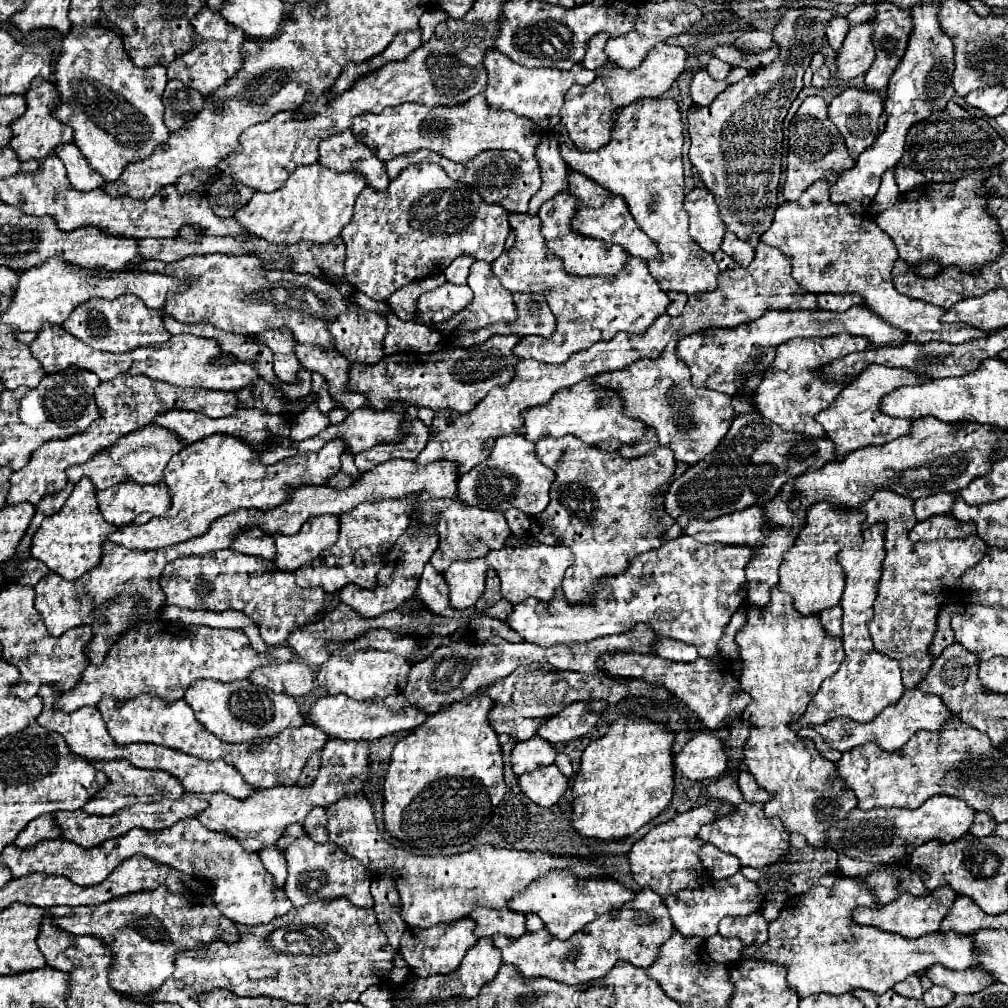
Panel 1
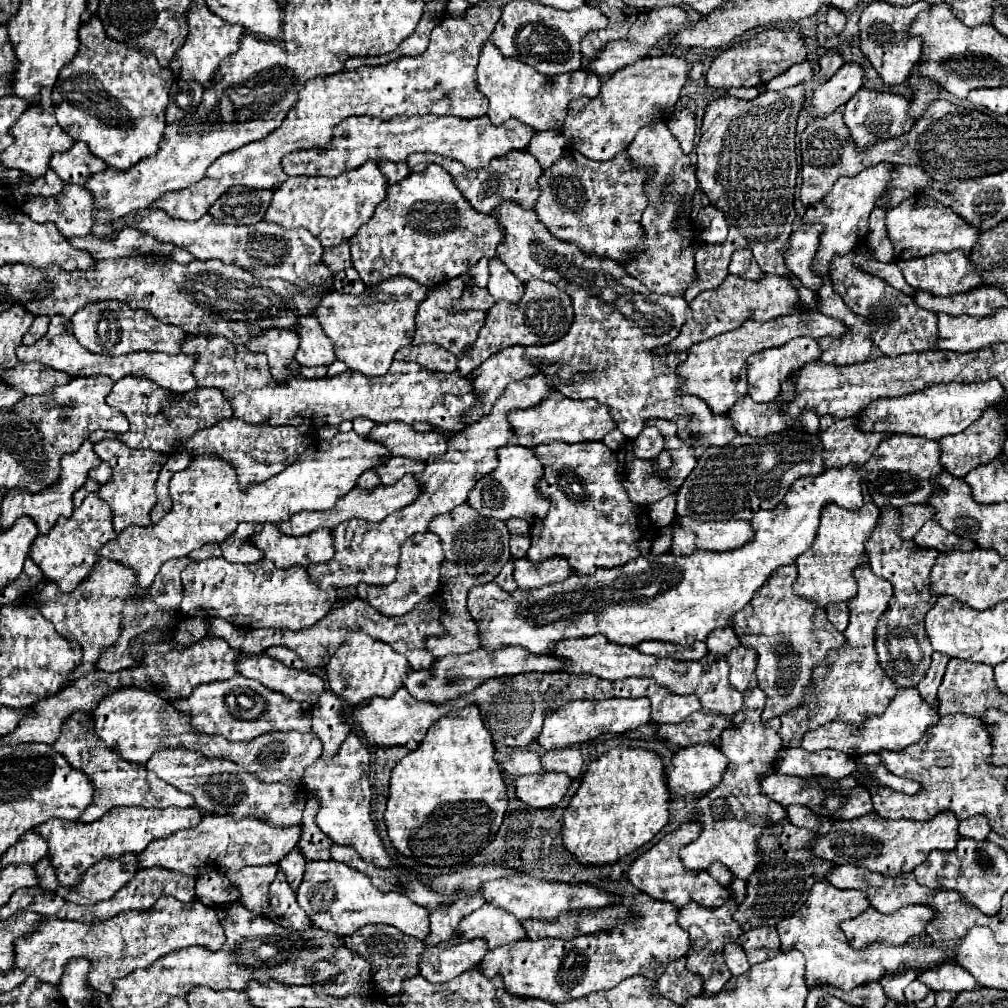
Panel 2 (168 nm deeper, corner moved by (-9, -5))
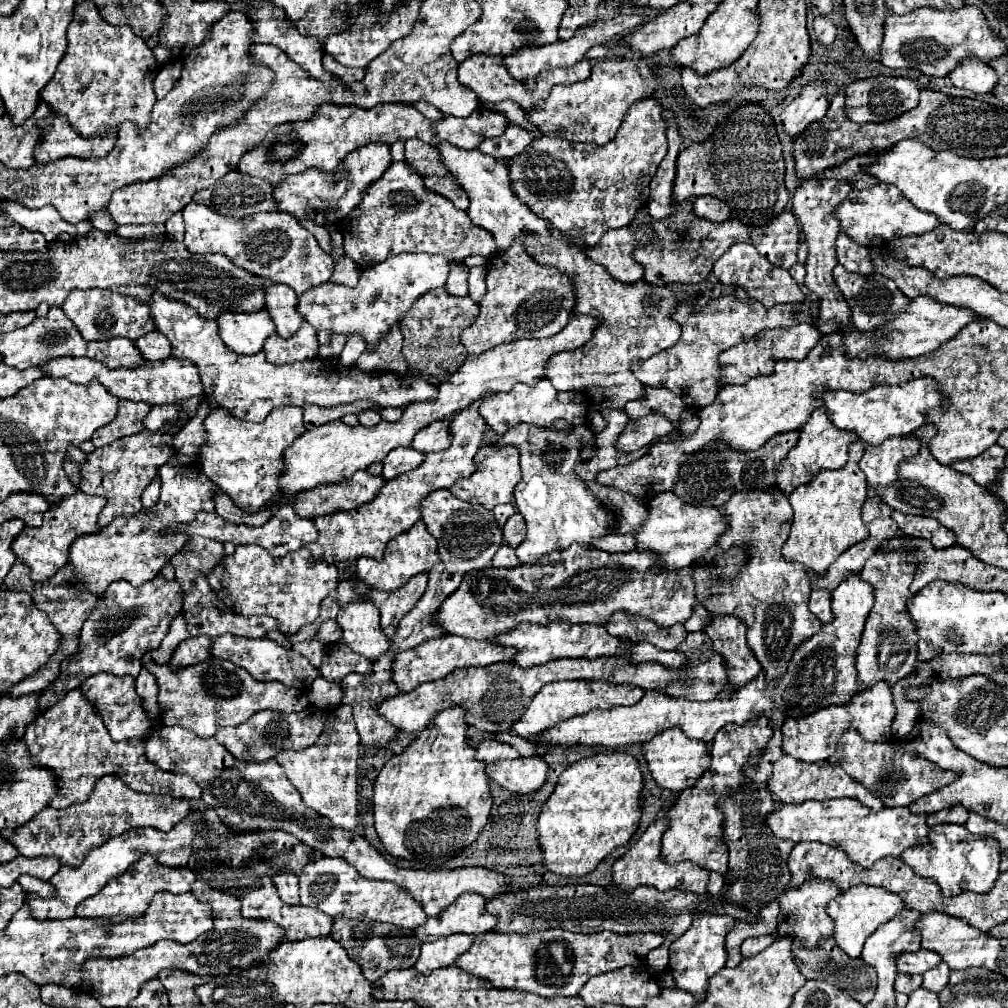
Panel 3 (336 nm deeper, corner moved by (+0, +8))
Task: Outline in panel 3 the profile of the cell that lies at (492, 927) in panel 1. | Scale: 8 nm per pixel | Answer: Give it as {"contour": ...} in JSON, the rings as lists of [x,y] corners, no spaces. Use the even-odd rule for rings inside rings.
{"contour":[[[464,893],[456,903],[448,905],[440,915],[428,917],[428,921],[414,929],[414,935],[426,943],[436,941],[440,937],[448,937],[454,933],[468,933],[468,935],[484,935],[496,925],[496,917],[484,911],[486,899],[476,893]]]}

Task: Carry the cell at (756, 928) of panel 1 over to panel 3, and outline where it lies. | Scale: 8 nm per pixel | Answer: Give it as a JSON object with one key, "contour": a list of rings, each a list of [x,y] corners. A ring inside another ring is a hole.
{"contour":[[[762,935],[762,937],[750,937],[742,943],[742,957],[754,957],[756,953],[764,951],[768,945],[772,945],[774,937],[772,935]]]}

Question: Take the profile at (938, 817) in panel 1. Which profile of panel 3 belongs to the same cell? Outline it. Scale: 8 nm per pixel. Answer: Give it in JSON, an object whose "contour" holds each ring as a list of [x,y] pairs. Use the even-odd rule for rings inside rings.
{"contour":[[[834,799],[828,803],[782,805],[766,817],[768,827],[778,839],[818,841],[836,847],[862,867],[872,867],[882,857],[900,857],[904,849],[928,841],[926,815],[914,815],[908,807],[884,807],[878,813],[868,811],[856,799]]]}

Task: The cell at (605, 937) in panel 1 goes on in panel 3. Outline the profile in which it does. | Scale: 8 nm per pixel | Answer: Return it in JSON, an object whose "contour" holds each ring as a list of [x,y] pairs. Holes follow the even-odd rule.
{"contour":[[[548,929],[528,935],[502,935],[490,931],[476,937],[470,949],[460,955],[454,965],[474,977],[488,979],[498,989],[528,991],[542,997],[574,997],[594,975],[644,963],[646,955],[652,949],[660,947],[662,941],[664,937],[656,933],[620,935],[614,931],[602,931],[594,935],[584,935],[564,929]]]}

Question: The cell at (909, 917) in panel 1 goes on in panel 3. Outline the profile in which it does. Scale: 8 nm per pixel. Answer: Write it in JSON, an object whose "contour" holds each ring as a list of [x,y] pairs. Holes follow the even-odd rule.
{"contour":[[[856,885],[846,893],[840,893],[836,899],[832,899],[826,907],[826,913],[834,919],[834,933],[832,937],[836,939],[836,945],[846,951],[850,957],[860,957],[864,941],[876,931],[878,925],[886,923],[894,915],[898,915],[904,909],[904,903],[896,899],[890,891],[884,891],[882,887],[868,887],[868,885]]]}

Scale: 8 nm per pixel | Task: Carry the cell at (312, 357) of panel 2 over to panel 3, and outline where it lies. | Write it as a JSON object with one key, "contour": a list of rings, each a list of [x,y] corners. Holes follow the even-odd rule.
{"contour":[[[260,279],[260,285],[264,287],[266,311],[276,325],[276,333],[280,333],[282,337],[296,333],[296,329],[304,323],[302,315],[298,315],[296,311],[296,293],[288,285],[280,285],[268,279]]]}

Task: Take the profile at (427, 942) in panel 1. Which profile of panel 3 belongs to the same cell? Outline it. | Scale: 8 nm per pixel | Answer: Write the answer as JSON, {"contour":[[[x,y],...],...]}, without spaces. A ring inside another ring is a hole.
{"contour":[[[450,935],[448,939],[424,943],[414,969],[422,975],[428,975],[438,967],[450,967],[462,953],[468,951],[472,939],[472,935]]]}

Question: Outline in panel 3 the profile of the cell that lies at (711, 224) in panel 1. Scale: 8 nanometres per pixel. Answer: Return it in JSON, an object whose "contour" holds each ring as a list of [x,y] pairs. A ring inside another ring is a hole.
{"contour":[[[712,195],[696,197],[694,213],[708,219],[708,221],[726,221],[726,219],[730,219],[730,207],[726,203],[722,203],[720,199],[712,197]]]}

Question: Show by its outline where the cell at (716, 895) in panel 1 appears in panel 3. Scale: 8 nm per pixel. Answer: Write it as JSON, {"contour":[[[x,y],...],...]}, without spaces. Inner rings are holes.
{"contour":[[[698,913],[694,917],[692,927],[670,945],[670,963],[668,969],[672,971],[674,983],[678,989],[684,989],[694,995],[694,999],[700,1003],[706,997],[708,981],[712,975],[716,975],[724,963],[726,963],[726,935],[734,927],[734,919],[730,915],[710,915],[710,913]]]}

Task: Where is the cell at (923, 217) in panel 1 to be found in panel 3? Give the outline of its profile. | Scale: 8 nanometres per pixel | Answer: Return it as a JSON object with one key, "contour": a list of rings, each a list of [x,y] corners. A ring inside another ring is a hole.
{"contour":[[[882,183],[870,189],[862,189],[862,191],[858,189],[850,191],[844,203],[836,207],[834,217],[840,221],[840,231],[846,233],[856,245],[862,245],[862,247],[870,247],[870,239],[874,237],[896,239],[896,237],[906,237],[906,235],[920,235],[940,225],[936,215],[928,215],[916,209],[908,199],[904,199],[904,195],[900,195],[900,191],[896,191],[896,187],[882,185]]]}

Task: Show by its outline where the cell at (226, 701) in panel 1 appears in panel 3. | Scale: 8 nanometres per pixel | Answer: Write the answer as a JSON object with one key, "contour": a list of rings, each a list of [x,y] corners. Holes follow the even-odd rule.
{"contour":[[[210,657],[204,663],[182,667],[178,671],[174,671],[168,663],[160,665],[154,661],[144,663],[144,667],[156,677],[160,687],[158,705],[162,723],[192,729],[200,737],[214,737],[222,727],[240,725],[260,709],[292,713],[302,711],[308,705],[308,699],[300,689],[286,687],[276,681],[256,681],[248,675],[248,671],[236,667],[226,659]]]}

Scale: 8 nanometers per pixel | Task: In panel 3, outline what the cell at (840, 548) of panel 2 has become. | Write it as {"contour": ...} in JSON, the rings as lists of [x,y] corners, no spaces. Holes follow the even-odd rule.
{"contour":[[[860,441],[852,443],[848,449],[848,463],[842,469],[836,471],[820,471],[820,475],[816,475],[810,483],[796,487],[796,491],[792,491],[790,495],[790,503],[794,509],[794,523],[792,523],[792,535],[788,537],[788,541],[782,547],[782,555],[786,561],[790,563],[800,563],[804,567],[812,567],[818,575],[824,575],[824,571],[838,559],[838,555],[842,555],[848,547],[852,547],[852,543],[860,543],[868,537],[868,529],[862,523],[862,505],[868,497],[866,493],[866,475],[860,471],[858,461],[864,455],[864,445]]]}

